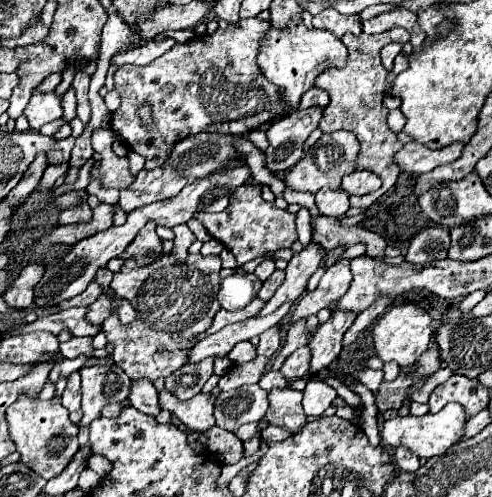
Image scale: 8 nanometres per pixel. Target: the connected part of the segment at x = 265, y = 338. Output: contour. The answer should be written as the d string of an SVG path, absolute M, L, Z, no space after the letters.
M271 327L271 329L267 329L267 331L261 335L261 341L259 341L259 345L257 345L257 355L271 357L273 353L277 353L277 349L279 349L279 343L281 343L279 329L277 329L277 327Z

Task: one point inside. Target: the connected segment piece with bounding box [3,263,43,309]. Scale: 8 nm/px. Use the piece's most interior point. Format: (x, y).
(20, 294)

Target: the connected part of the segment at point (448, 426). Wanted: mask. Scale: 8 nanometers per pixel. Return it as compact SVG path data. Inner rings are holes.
M449 403L445 409L441 409L439 413L427 413L423 417L415 417L415 415L407 415L407 417L395 417L386 420L381 431L381 441L393 449L397 447L407 447L409 451L413 451L419 457L433 457L433 455L443 455L453 443L457 443L463 435L463 425L465 425L467 417L465 411L459 403Z

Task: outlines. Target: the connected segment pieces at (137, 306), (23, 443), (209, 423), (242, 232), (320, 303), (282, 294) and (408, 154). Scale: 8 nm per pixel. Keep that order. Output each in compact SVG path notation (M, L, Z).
M199 253L199 255L189 255L181 263L173 255L163 255L159 261L145 265L145 267L137 267L129 259L129 261L125 261L123 269L119 273L115 273L115 277L111 281L111 291L117 299L127 299L133 305L133 309L137 311L137 319L129 325L123 325L123 323L119 323L117 315L111 315L109 319L105 319L101 331L103 333L107 331L105 333L107 341L113 343L113 347L115 347L111 357L127 373L129 379L157 381L159 377L169 377L173 371L177 371L181 365L185 365L187 353L193 347L191 337L205 331L211 325L213 315L221 309L221 305L217 301L217 287L221 281L219 269L221 269L219 255L203 257Z
M21 395L7 409L7 421L9 421L11 439L15 441L17 451L21 453L21 461L25 465L29 465L43 479L51 479L51 477L59 475L79 449L77 425L73 425L69 421L69 411L65 411L65 407L61 407L59 399L37 403L33 397Z
M161 391L159 403L163 405L161 409L171 411L191 431L205 433L207 429L211 429L215 425L215 417L213 417L215 395L211 395L211 393L199 393L199 395L191 397L189 401L179 401L173 393Z
M245 183L237 187L229 199L229 205L221 213L197 211L197 215L193 217L203 223L203 227L209 231L213 239L223 243L235 255L237 267L243 267L247 261L263 253L287 249L297 241L295 215L283 209L277 209L275 203L267 203L261 197L261 185L253 185L253 183Z
M341 259L339 263L335 263L325 271L315 291L305 293L305 297L299 299L295 313L291 315L291 325L301 319L307 319L309 315L319 313L323 307L329 307L349 289L349 283L351 283L349 259Z
M311 243L309 247L305 247L301 253L293 255L293 259L289 261L287 269L285 269L285 281L283 285L275 291L275 295L265 303L265 307L259 311L257 317L265 317L269 313L273 313L275 309L279 309L283 303L293 303L297 301L305 287L309 277L315 273L315 269L319 267L321 261L321 251L317 249L315 243Z
M411 141L401 151L397 151L393 161L405 173L429 173L439 165L455 161L461 155L461 149L463 149L463 143L453 143L449 147L433 151L417 141Z

